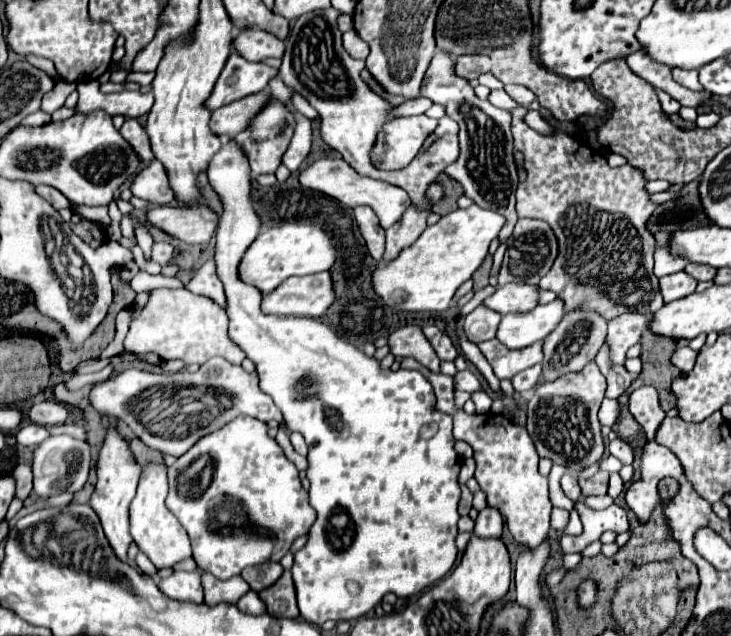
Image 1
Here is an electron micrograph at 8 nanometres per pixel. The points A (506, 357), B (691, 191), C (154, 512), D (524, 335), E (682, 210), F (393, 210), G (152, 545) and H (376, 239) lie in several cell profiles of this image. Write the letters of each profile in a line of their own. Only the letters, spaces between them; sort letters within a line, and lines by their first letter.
A
B E
C G
D
F
H

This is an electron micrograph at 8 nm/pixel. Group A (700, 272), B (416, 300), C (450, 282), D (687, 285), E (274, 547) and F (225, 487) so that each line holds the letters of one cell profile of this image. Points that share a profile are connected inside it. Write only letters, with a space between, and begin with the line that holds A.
A
B C
D
E F

